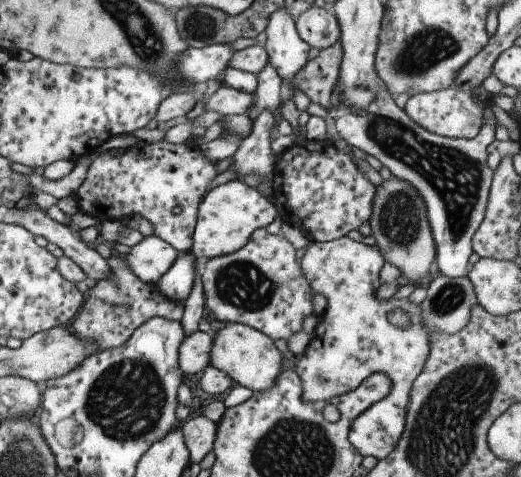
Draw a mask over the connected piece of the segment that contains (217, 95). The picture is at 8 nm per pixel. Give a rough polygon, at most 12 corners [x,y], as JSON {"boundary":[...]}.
{"boundary":[[220,87],[204,102],[205,111],[247,114],[254,95]]}

